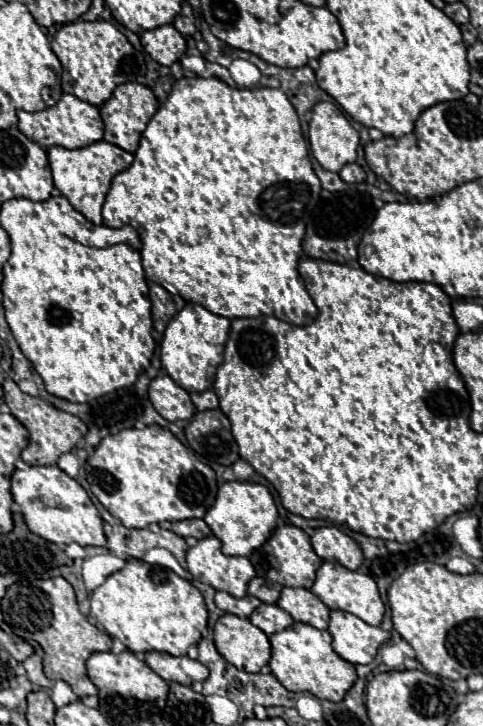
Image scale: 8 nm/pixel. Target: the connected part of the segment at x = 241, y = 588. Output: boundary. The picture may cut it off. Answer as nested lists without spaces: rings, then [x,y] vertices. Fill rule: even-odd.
[[[215,536],[201,538],[187,550],[187,570],[203,584],[229,592],[235,598],[247,594],[247,584],[255,576],[251,562],[243,556],[225,556]]]

